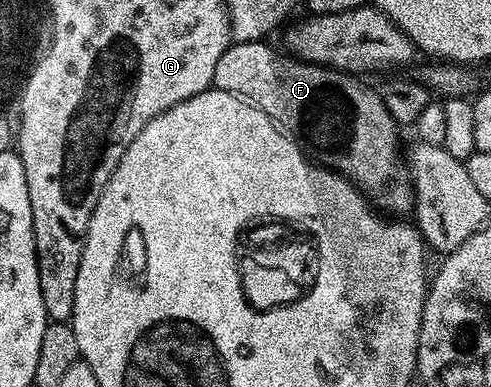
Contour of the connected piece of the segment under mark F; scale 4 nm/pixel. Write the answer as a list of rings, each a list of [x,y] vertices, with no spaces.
[[[266,40],[261,41],[235,41],[225,51],[225,55],[221,55],[221,59],[217,59],[217,67],[213,71],[213,79],[211,80],[214,88],[221,91],[229,91],[238,97],[244,97],[245,100],[250,101],[252,105],[257,106],[261,111],[265,111],[265,115],[271,118],[304,153],[312,162],[318,163],[320,166],[328,169],[334,169],[335,172],[340,173],[355,184],[356,189],[367,198],[368,202],[376,210],[382,211],[387,215],[407,215],[415,208],[415,189],[411,186],[411,174],[409,172],[408,162],[405,160],[405,153],[399,150],[399,133],[401,133],[400,126],[395,124],[393,115],[389,115],[389,111],[385,111],[385,103],[379,98],[378,92],[373,88],[370,89],[366,85],[366,80],[360,79],[358,76],[350,73],[342,73],[339,69],[328,69],[325,65],[313,65],[309,61],[300,61],[291,55],[284,55],[278,53],[273,46],[267,45]]]

